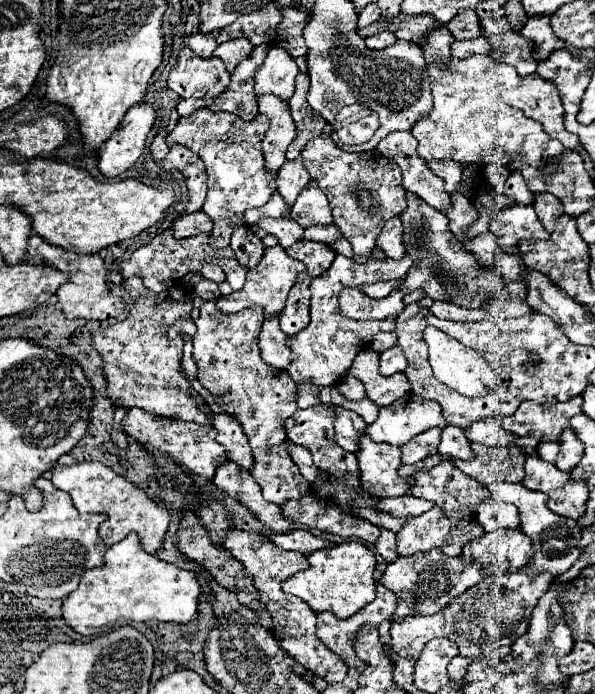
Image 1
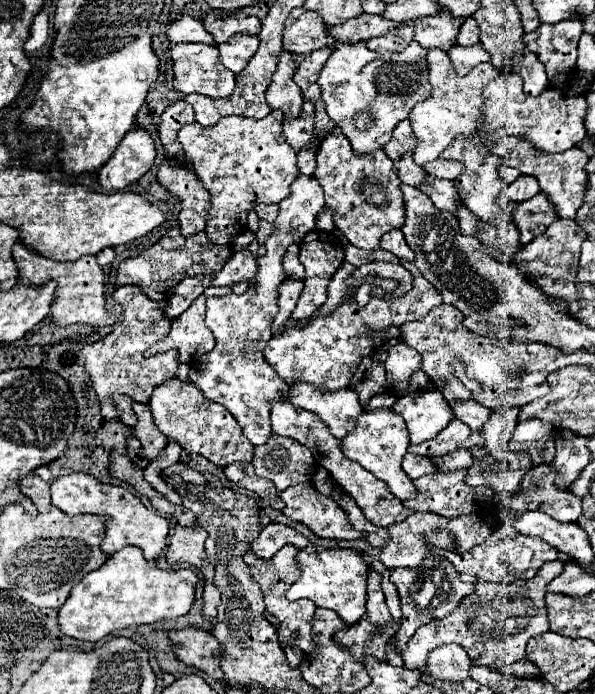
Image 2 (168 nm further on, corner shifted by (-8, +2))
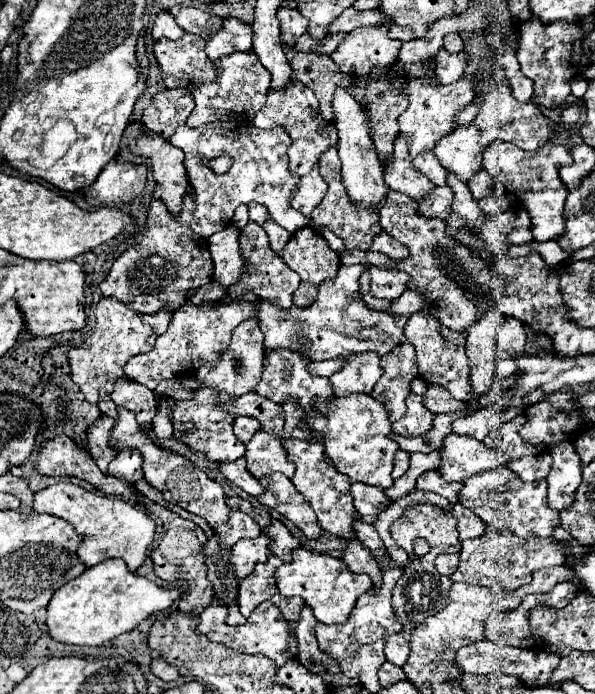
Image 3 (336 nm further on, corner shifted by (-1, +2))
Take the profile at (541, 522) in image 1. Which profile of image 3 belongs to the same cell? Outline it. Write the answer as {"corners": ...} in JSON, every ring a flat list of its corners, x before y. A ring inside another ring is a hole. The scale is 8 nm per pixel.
{"corners":[[448,434,444,438,440,456,442,462,438,470,448,482,464,482,472,474,492,470,504,462,494,448,474,440,472,436,460,434]]}

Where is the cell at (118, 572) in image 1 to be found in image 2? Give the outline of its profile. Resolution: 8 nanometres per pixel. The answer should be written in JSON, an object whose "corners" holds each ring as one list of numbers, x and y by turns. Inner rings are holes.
{"corners":[[125,546,109,556,99,570,89,572,73,586,67,602,59,608,59,626,67,636,97,642,113,630,179,618,195,604,197,582,199,578,193,570,161,570,155,562,145,560,139,548]]}

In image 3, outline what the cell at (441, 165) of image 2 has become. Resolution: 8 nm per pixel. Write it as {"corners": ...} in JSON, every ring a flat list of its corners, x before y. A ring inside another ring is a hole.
{"corners":[[424,152,412,160,414,168,422,172,434,186,444,186,446,184,446,168,438,162,434,152]]}

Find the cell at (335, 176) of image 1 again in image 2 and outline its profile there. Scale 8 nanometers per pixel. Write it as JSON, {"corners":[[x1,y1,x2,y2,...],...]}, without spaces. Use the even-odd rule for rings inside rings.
{"corners":[[331,132,323,138,317,150,317,168,313,176,325,190,325,204,335,212,335,226,347,236,353,246,361,250,377,250,379,240,385,232,403,226,405,212,399,172,395,172,391,158,383,150,371,152,371,156,355,156,355,152,351,152,349,140,341,132]]}

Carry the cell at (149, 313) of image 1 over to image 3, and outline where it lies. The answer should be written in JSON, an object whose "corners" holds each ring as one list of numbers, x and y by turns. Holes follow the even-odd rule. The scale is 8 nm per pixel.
{"corners":[[102,298,96,306,96,328,92,336,78,348,68,352,68,364,72,368,72,380,78,384,90,404,98,402,100,390,110,390,116,378,124,378,126,362,138,354,149,352,156,342,156,334,148,328,140,314,130,310,116,298]]}

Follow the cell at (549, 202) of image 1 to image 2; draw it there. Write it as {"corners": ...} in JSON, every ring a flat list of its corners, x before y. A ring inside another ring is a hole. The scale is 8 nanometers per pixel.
{"corners":[[541,192,525,200,523,204,519,204,519,208,515,210,515,224,521,234,521,244,531,242,545,228,549,228,555,220,557,220,555,208,551,208,551,202]]}

